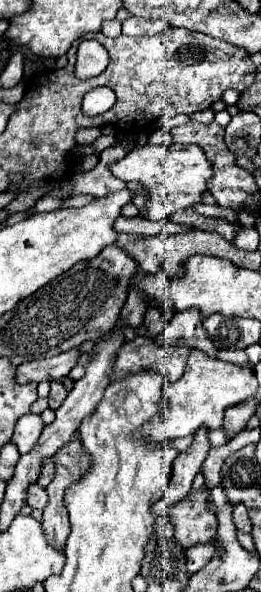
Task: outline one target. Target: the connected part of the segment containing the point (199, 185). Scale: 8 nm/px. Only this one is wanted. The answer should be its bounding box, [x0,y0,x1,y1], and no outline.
[110,144,214,220]

